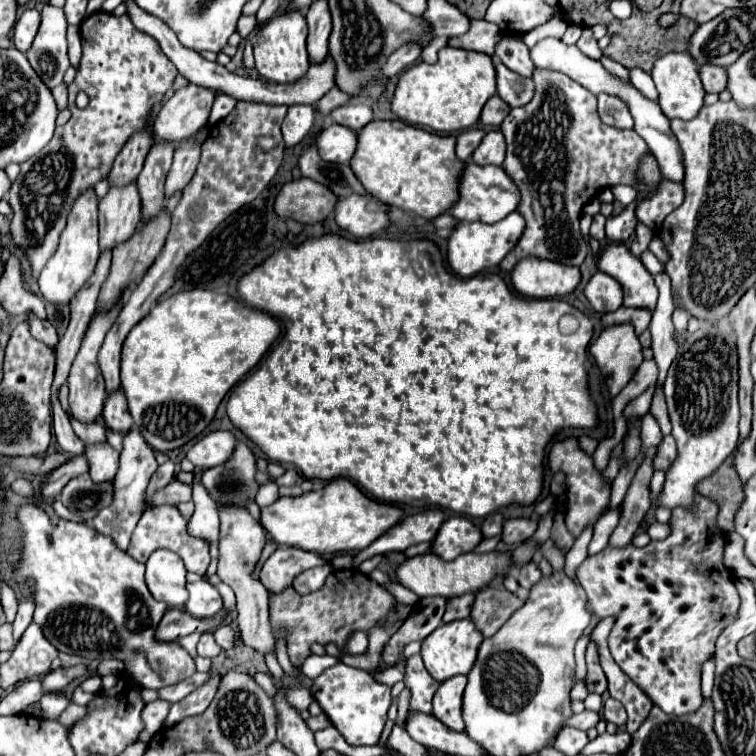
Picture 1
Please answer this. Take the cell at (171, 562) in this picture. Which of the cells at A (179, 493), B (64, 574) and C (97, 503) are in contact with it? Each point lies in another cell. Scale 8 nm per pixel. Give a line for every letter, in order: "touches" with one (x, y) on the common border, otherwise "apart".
A: apart
B: touches (150, 591)
C: apart

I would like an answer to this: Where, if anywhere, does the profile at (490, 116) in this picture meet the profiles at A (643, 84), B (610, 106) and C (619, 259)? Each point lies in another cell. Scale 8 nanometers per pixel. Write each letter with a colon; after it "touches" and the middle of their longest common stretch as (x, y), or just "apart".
A: apart
B: apart
C: apart

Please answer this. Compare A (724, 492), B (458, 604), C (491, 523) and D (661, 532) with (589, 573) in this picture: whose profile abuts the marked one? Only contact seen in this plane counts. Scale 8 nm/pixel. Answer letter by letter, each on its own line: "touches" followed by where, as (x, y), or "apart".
A: touches (718, 511)
B: apart
C: apart
D: touches (666, 535)

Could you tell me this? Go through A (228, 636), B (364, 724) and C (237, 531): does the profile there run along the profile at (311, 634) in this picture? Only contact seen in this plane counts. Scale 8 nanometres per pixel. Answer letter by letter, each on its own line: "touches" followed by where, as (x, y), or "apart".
A: apart
B: touches (354, 666)
C: touches (268, 616)

